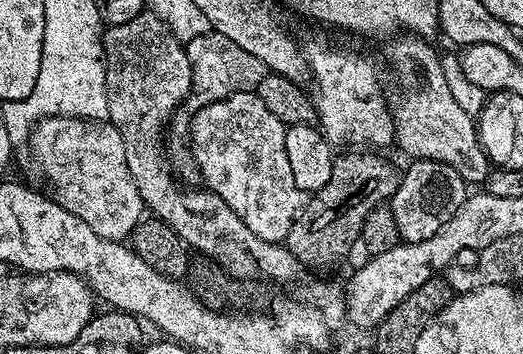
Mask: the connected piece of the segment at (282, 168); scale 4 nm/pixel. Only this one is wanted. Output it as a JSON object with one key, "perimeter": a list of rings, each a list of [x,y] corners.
{"perimeter":[[[257,92],[234,93],[220,99],[200,110],[190,124],[190,151],[200,167],[202,185],[224,199],[224,203],[244,219],[244,227],[248,227],[252,235],[275,243],[285,242],[304,204],[302,189],[296,187],[296,179],[292,179],[288,151],[284,151],[287,128],[280,119],[276,119],[276,115],[272,115],[272,111],[268,111],[268,107],[264,107],[264,99],[260,99]]]}

